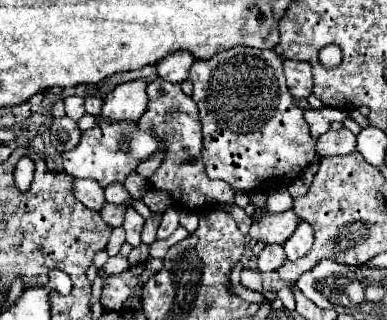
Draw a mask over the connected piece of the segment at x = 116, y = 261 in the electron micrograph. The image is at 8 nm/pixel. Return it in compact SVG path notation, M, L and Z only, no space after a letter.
M116 255L116 257L110 257L110 259L106 261L106 265L100 269L100 275L102 275L102 279L106 281L106 277L110 277L112 273L126 271L126 267L130 267L130 265L128 265L128 259L122 257L122 255Z

